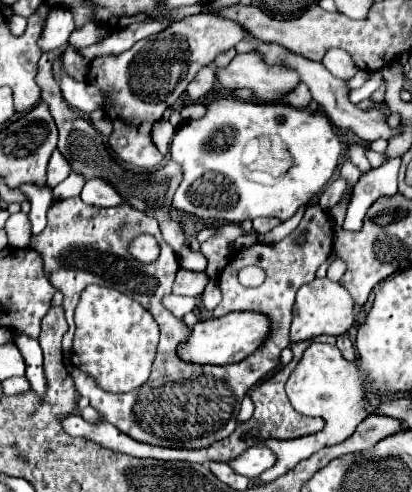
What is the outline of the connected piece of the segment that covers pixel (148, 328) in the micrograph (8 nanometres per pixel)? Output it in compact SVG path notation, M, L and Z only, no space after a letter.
M89 285L79 299L77 307L77 333L71 349L71 363L93 377L99 389L111 393L127 393L143 385L155 361L159 343L159 325L149 311L111 287Z

